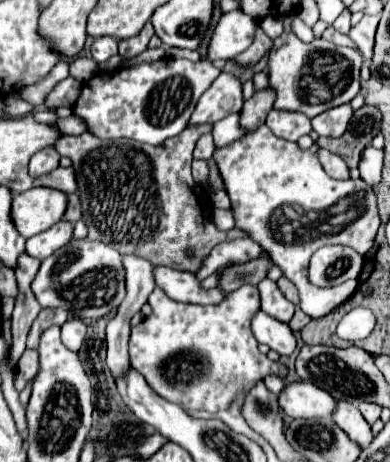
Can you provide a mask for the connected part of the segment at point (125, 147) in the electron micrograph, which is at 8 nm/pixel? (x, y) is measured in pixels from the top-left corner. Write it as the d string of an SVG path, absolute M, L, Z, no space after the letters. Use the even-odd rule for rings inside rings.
M192 125L186 127L174 139L166 139L162 145L146 145L130 139L100 139L92 133L82 133L78 137L62 135L56 151L72 159L78 191L82 199L82 213L88 225L88 239L112 245L122 255L138 255L154 265L168 265L182 271L196 271L210 249L222 241L232 241L238 237L248 237L242 229L230 229L230 233L220 231L212 223L212 199L206 189L194 183L190 175L192 151L196 141L210 133L212 125Z

